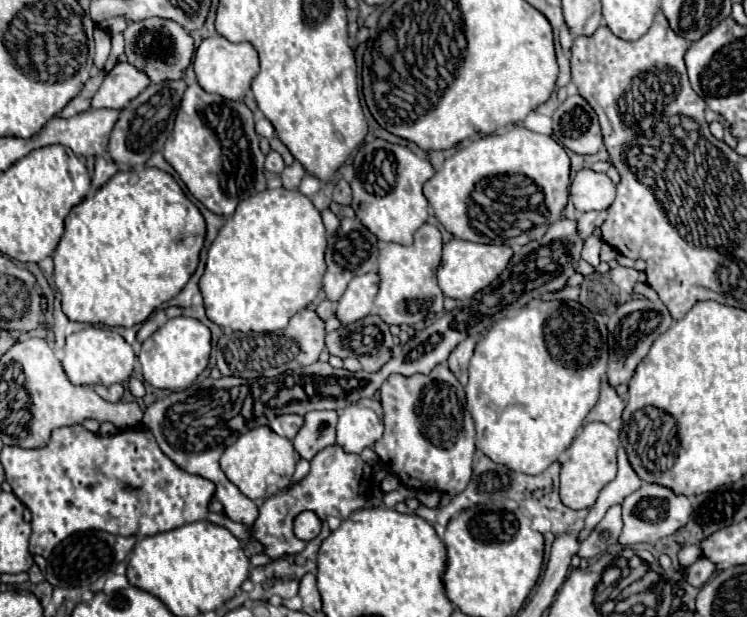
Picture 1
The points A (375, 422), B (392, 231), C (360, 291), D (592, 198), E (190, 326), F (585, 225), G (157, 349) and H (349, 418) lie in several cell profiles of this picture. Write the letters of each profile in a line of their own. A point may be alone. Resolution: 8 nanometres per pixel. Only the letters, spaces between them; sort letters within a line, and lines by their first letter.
A H
B
C
D
E G
F

